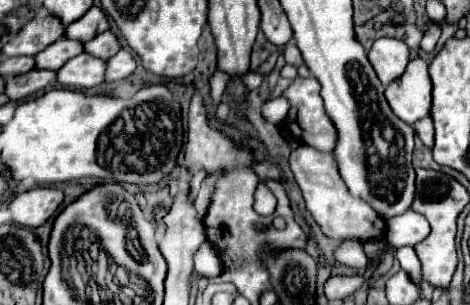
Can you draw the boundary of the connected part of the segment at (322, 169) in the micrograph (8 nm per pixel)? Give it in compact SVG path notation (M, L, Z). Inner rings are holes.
M296 148L290 154L290 168L302 190L308 212L314 216L314 220L320 224L326 236L338 240L346 240L346 238L382 240L384 238L386 222L380 216L376 216L376 212L366 202L350 196L344 182L338 178L338 170L334 168L334 158L330 154L320 154L314 148Z

